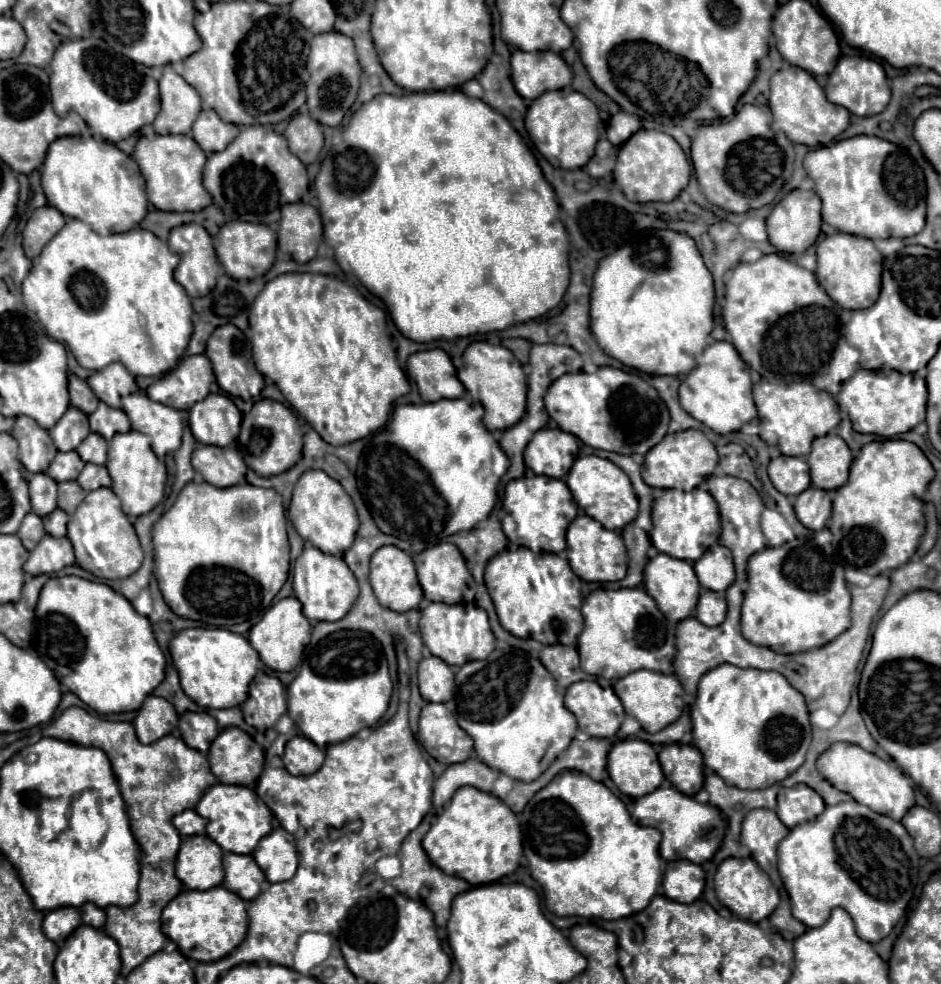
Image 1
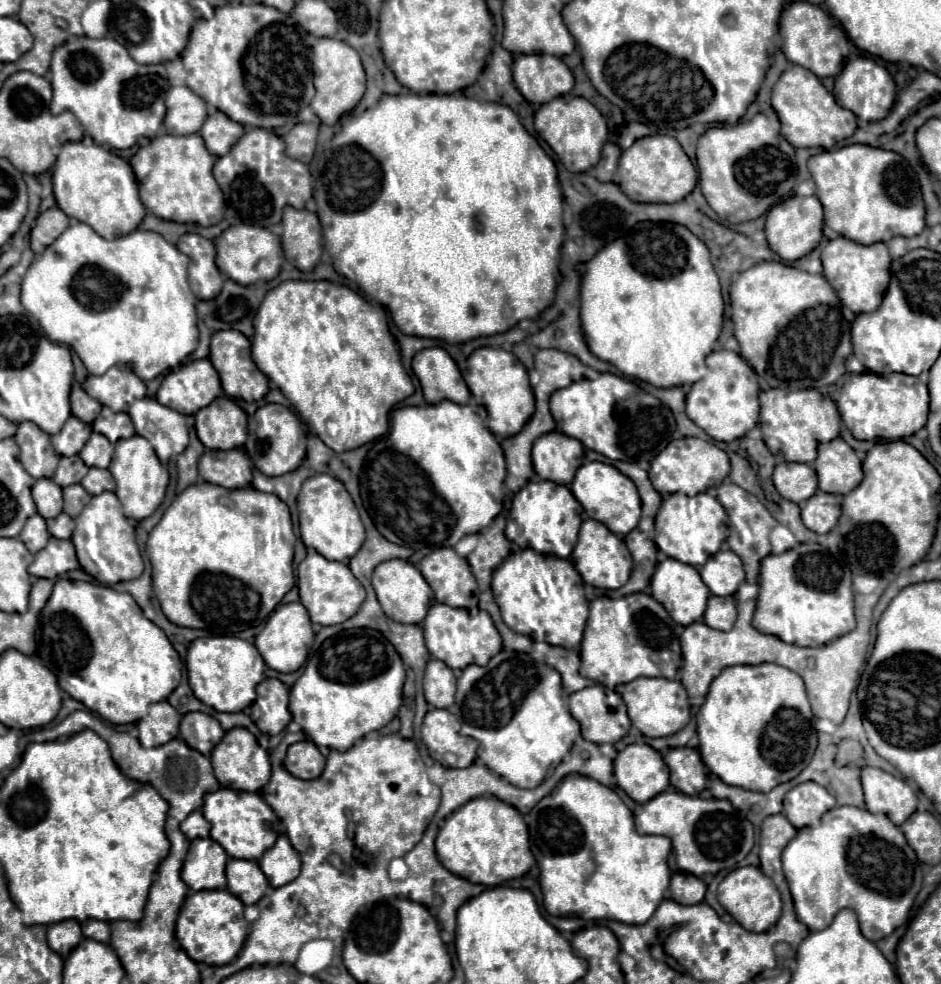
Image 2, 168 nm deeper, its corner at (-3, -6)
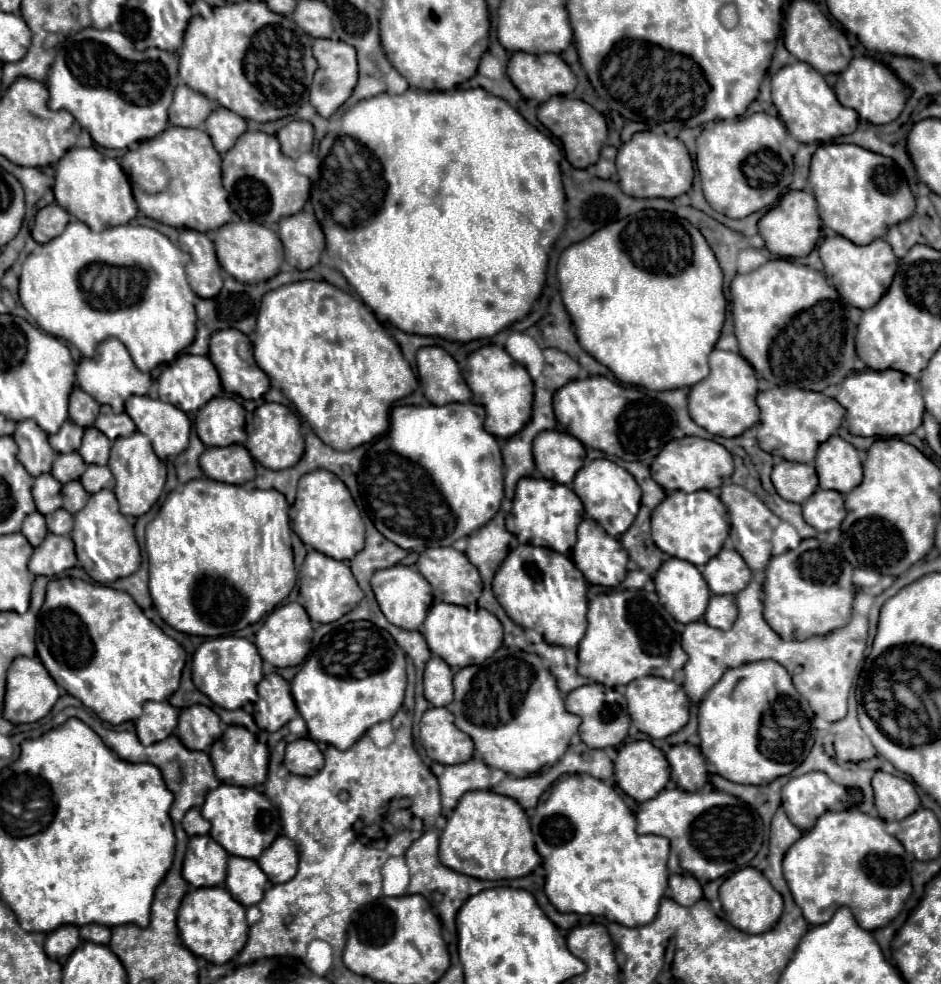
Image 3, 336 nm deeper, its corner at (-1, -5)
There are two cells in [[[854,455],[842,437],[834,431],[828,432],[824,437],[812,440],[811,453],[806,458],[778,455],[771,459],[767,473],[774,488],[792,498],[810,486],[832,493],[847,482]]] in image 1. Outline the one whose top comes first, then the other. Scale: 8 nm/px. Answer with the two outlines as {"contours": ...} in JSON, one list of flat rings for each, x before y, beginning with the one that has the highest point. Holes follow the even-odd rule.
{"contours":[[[834,431,828,432,824,437,813,439,811,453,805,458,810,468,811,486,824,489,824,491,829,491,829,493,842,487,849,477,850,466,853,463,854,455,848,445,846,445,844,439]],[[778,455,769,462,767,473,774,488,792,498,811,486,810,468,803,457]]]}

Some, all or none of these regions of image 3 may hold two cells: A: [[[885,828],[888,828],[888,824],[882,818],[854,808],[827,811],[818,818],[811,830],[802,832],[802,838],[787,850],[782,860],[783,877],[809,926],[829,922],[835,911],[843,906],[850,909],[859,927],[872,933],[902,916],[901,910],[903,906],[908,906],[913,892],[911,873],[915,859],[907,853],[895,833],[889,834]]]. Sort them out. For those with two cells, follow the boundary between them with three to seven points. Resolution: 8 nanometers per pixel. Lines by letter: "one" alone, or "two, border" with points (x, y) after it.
A: one

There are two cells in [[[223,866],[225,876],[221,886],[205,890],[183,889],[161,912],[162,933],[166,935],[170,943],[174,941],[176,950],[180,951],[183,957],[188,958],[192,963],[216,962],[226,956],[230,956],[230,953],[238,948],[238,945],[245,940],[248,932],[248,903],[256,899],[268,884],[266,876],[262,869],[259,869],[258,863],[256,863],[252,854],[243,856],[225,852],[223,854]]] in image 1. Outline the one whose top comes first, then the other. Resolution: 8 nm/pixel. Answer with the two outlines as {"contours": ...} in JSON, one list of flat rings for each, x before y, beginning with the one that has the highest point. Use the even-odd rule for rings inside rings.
{"contours":[[[223,854,225,876,222,886,236,893,244,902,251,903,268,884,262,869,259,869,252,854]],[[222,885,205,890,183,889,161,912,162,933,192,963,216,962,230,956,245,940,249,927,247,908,248,903]]]}

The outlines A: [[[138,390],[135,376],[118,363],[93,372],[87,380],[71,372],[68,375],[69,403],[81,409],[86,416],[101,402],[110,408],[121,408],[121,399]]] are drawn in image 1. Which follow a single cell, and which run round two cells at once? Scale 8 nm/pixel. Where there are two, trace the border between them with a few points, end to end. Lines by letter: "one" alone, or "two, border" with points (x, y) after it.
A: two, border (87, 380), (87, 385), (101, 401)

